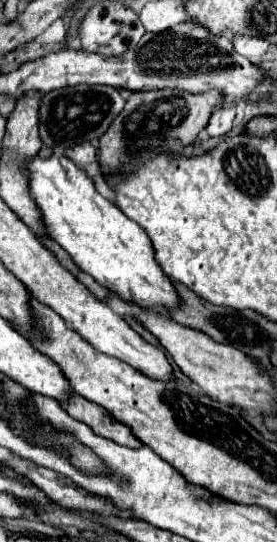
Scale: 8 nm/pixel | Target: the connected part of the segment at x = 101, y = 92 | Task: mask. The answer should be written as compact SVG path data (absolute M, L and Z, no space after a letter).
M76 85L44 93L38 109L40 139L46 147L54 151L64 151L82 141L100 139L110 123L122 113L124 105L126 99L120 95L120 91L108 85Z

